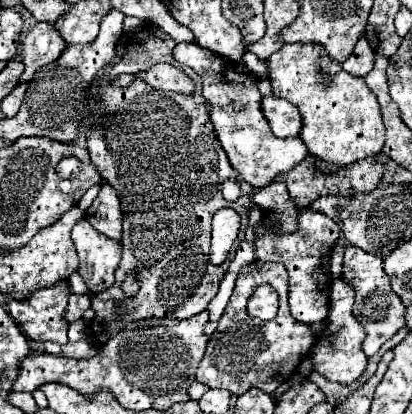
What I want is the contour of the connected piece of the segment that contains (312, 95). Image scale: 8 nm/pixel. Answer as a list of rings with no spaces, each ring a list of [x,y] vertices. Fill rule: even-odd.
[[[284,44],[268,58],[268,64],[274,96],[292,102],[302,114],[300,138],[310,154],[326,162],[350,164],[382,150],[386,138],[374,94],[362,78],[348,74],[340,62],[334,62],[322,44]],[[320,70],[330,74],[332,84],[328,88],[320,84]]]

